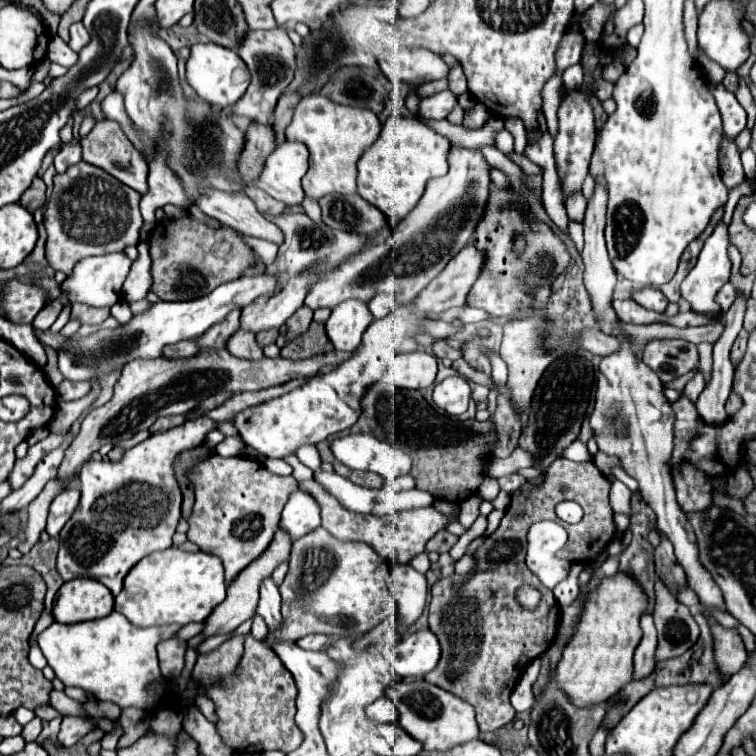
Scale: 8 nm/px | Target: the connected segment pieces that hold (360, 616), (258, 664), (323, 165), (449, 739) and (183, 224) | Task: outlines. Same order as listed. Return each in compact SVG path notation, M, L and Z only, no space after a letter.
M317 528L293 542L289 556L289 572L279 586L281 590L281 626L263 640L273 648L275 642L297 642L307 634L333 634L341 638L363 636L385 618L397 612L397 602L389 594L391 570L400 563L387 563L388 572L379 568L381 556L365 542L341 542L325 528Z
M245 636L245 652L235 670L233 684L221 686L215 684L207 690L207 696L215 702L215 712L219 716L217 730L227 746L243 752L263 752L263 750L281 750L289 754L303 742L303 734L297 728L295 716L295 680L285 670L277 654L253 638Z
M317 94L305 96L293 114L291 124L285 130L287 140L303 142L309 148L309 170L303 178L305 194L319 202L325 194L357 194L357 160L381 134L381 122L371 110L349 108L331 102Z
M425 680L395 682L387 688L387 696L399 710L399 724L403 730L423 744L425 752L447 752L453 746L479 738L479 726L475 722L475 710L471 704L453 696L451 692L437 688Z
M163 218L155 224L149 238L149 254L153 260L151 290L161 300L193 300L209 294L223 282L235 280L253 268L259 258L247 246L245 236L225 224L209 228L195 218Z

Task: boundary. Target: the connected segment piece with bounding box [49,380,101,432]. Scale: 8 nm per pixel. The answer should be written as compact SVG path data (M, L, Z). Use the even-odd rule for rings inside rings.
M93 380L93 382L91 382L91 392L89 392L85 398L79 398L79 400L73 400L73 402L59 402L59 404L57 404L55 418L53 418L51 424L49 424L49 430L51 430L51 432L67 432L67 430L71 428L71 424L73 424L89 406L93 406L93 402L99 398L99 392L101 392L99 380Z

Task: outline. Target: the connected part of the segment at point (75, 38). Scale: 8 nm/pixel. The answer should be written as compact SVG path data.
M75 22L75 24L71 26L71 40L69 40L69 46L71 46L75 52L79 52L87 42L89 42L89 34L87 34L85 26L83 26L81 22Z

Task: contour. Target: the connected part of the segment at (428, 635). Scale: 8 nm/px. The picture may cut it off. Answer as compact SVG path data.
M419 630L399 644L399 658L395 670L399 676L423 678L441 658L441 646L431 630Z

